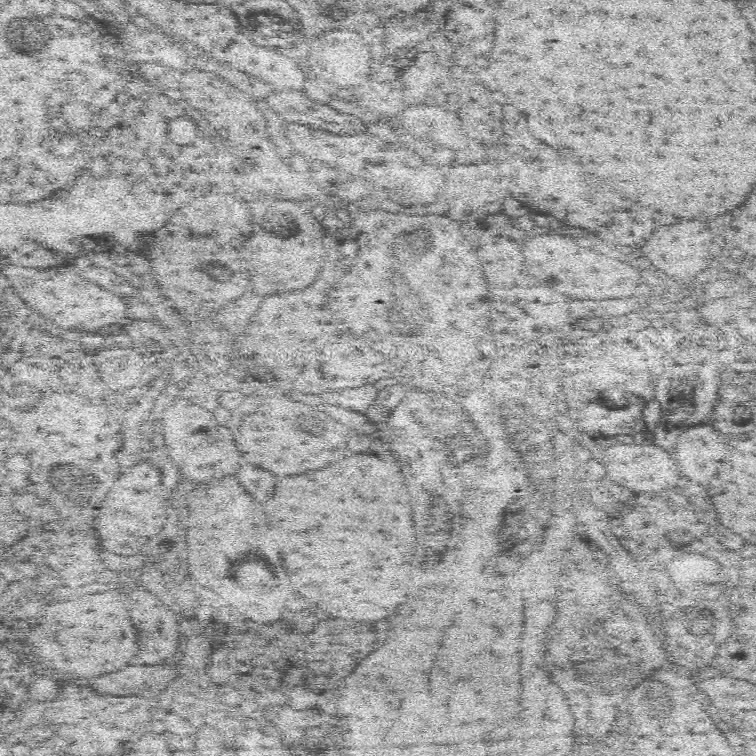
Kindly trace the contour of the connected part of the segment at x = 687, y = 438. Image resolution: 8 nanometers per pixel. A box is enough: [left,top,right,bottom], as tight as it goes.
[674,420,729,484]

